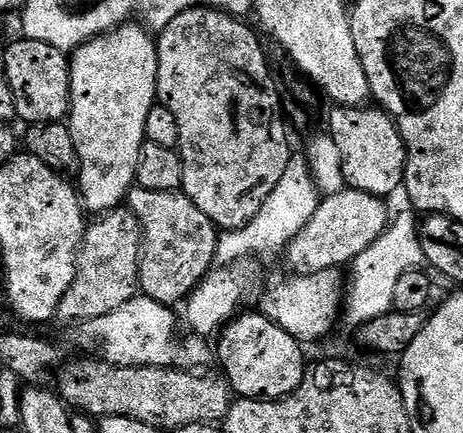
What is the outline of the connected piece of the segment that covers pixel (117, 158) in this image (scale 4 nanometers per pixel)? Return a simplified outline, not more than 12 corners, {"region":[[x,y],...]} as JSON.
{"region":[[128,22],[70,53],[84,209],[136,183],[157,40]]}

